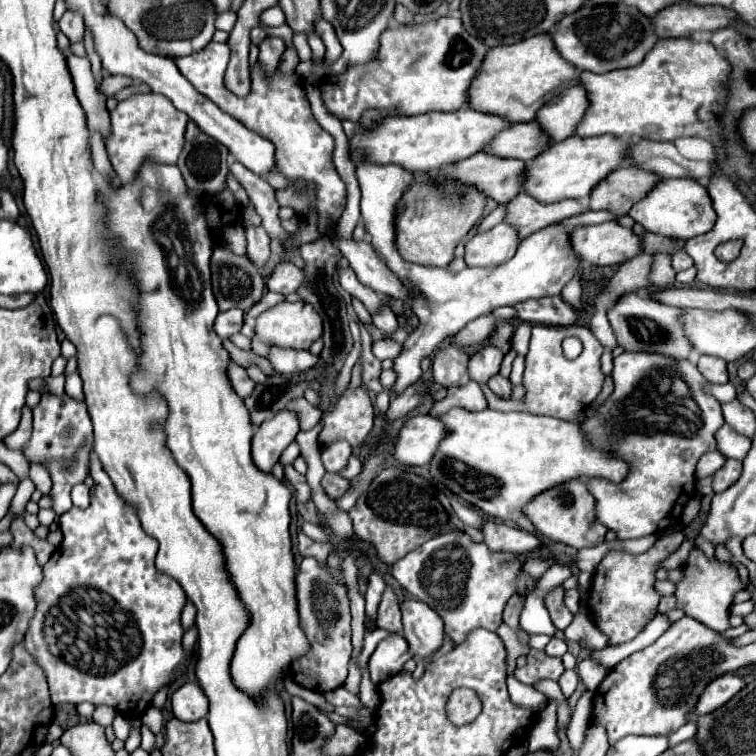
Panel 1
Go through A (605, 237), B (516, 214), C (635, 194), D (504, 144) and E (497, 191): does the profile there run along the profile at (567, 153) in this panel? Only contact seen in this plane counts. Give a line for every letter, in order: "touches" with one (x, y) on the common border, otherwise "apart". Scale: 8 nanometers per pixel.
A: apart
B: touches (550, 202)
C: touches (602, 179)
D: touches (540, 153)
E: touches (524, 175)

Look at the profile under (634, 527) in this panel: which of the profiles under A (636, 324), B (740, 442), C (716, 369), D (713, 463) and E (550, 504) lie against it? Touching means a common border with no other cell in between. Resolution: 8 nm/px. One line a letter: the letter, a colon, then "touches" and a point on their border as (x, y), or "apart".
A: touches (659, 353)
B: touches (715, 438)
C: touches (700, 372)
D: touches (698, 461)
E: touches (595, 506)

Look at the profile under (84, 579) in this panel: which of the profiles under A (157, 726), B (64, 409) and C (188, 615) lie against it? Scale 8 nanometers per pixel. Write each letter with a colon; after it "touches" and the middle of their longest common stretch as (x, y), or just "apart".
A: touches (144, 712)
B: touches (89, 463)
C: touches (180, 616)

